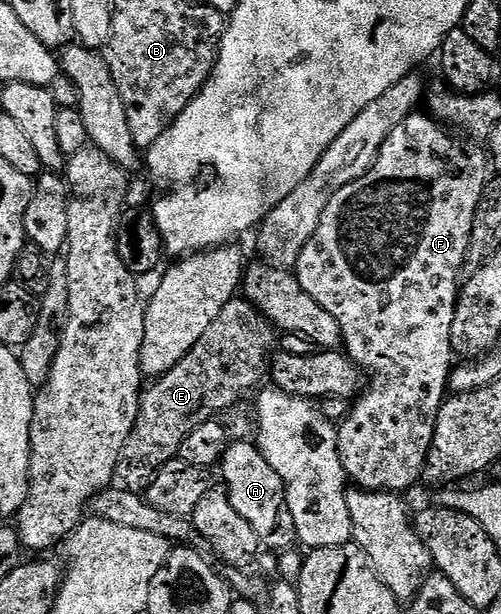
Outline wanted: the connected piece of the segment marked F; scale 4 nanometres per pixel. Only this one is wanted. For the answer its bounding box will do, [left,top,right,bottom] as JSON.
[296,112,484,495]

